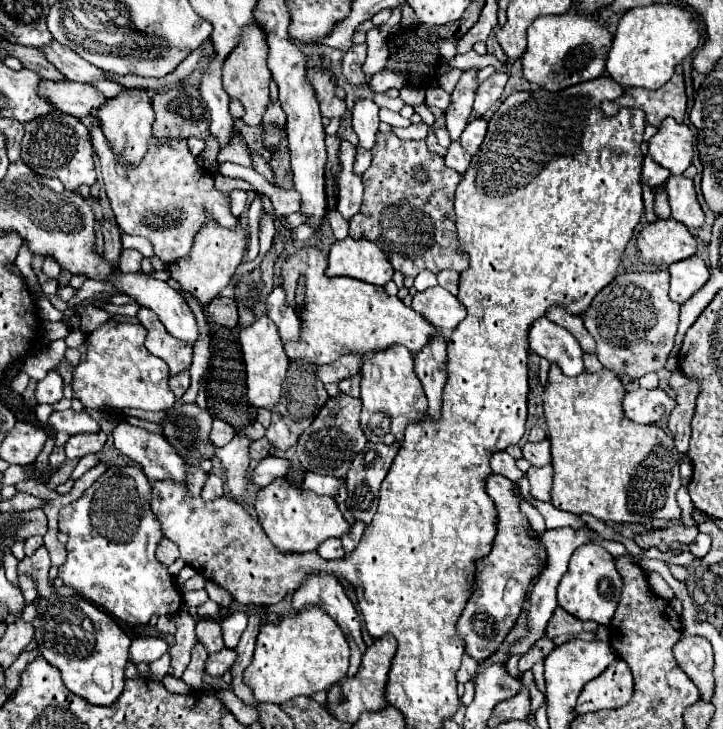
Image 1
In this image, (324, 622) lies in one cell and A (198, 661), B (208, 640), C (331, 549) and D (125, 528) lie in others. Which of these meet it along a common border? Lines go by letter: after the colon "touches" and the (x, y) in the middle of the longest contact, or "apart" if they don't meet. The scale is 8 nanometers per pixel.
A: apart
B: apart
C: apart
D: apart

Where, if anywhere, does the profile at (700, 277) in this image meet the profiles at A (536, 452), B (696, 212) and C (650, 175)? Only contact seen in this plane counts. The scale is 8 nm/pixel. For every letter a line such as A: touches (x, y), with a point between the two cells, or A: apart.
A: apart
B: apart
C: apart

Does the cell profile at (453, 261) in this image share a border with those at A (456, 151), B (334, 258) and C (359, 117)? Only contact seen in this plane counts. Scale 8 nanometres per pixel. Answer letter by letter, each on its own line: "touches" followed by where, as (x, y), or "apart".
A: touches (450, 167)
B: touches (377, 247)
C: touches (375, 140)

